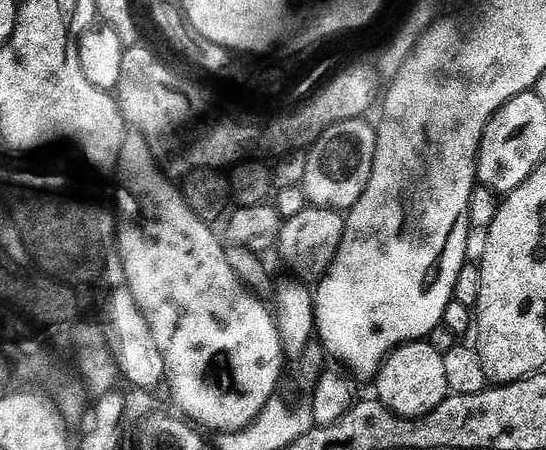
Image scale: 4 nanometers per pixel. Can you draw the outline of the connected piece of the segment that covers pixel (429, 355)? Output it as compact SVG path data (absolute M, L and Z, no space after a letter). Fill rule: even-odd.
M416 340L396 346L383 359L383 365L380 366L373 385L379 389L378 401L402 418L424 418L449 396L445 380L445 360L443 355L437 352L437 348L433 348L427 340Z

